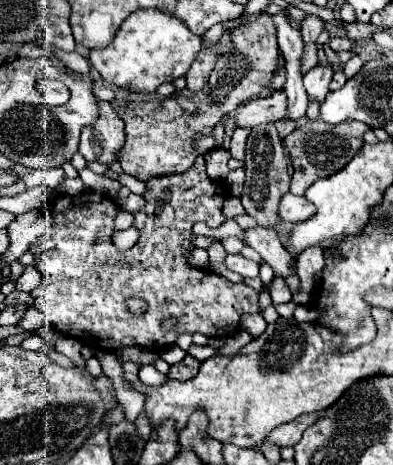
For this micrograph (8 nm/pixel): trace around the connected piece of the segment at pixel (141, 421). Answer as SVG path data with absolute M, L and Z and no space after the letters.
M144 412L136 418L136 430L138 430L138 434L140 434L140 438L142 438L144 442L146 442L146 440L150 440L152 428L150 428L150 422L148 422L148 418L146 418L146 414L144 414Z

